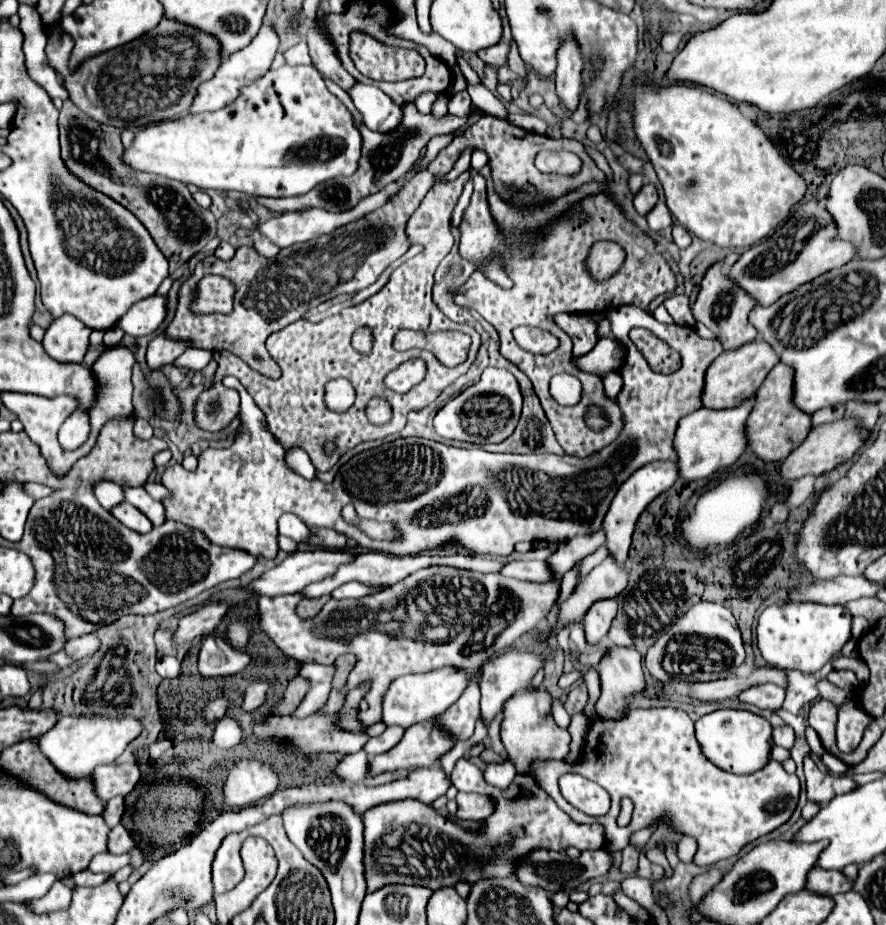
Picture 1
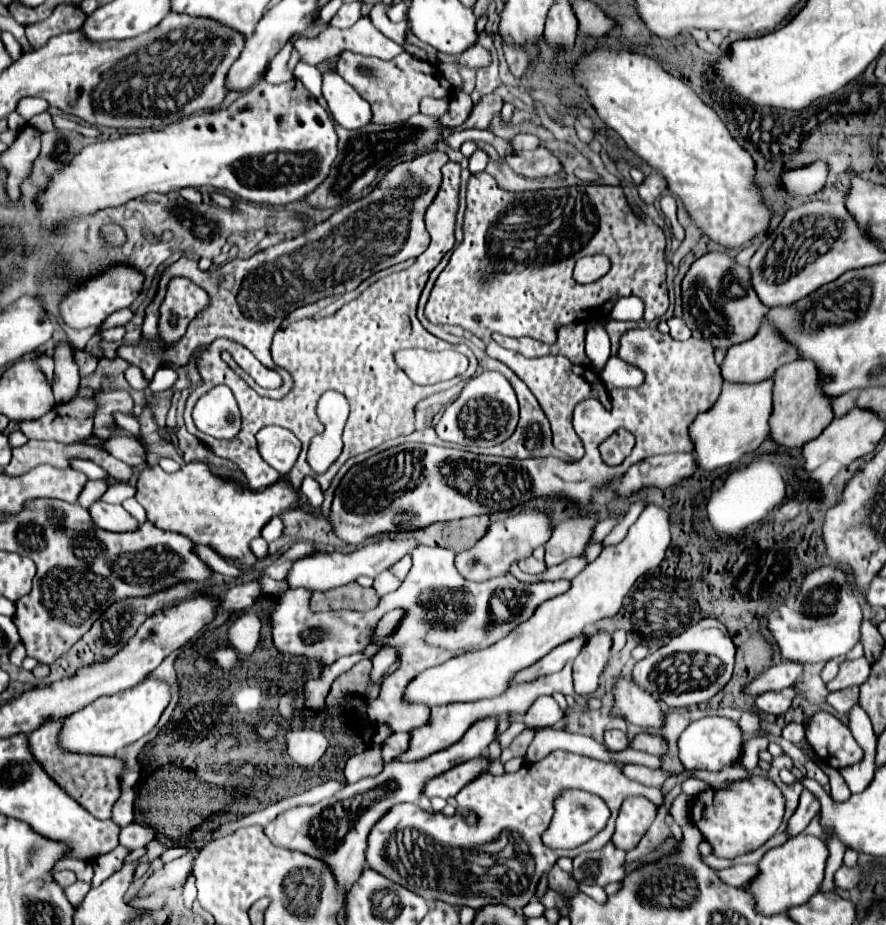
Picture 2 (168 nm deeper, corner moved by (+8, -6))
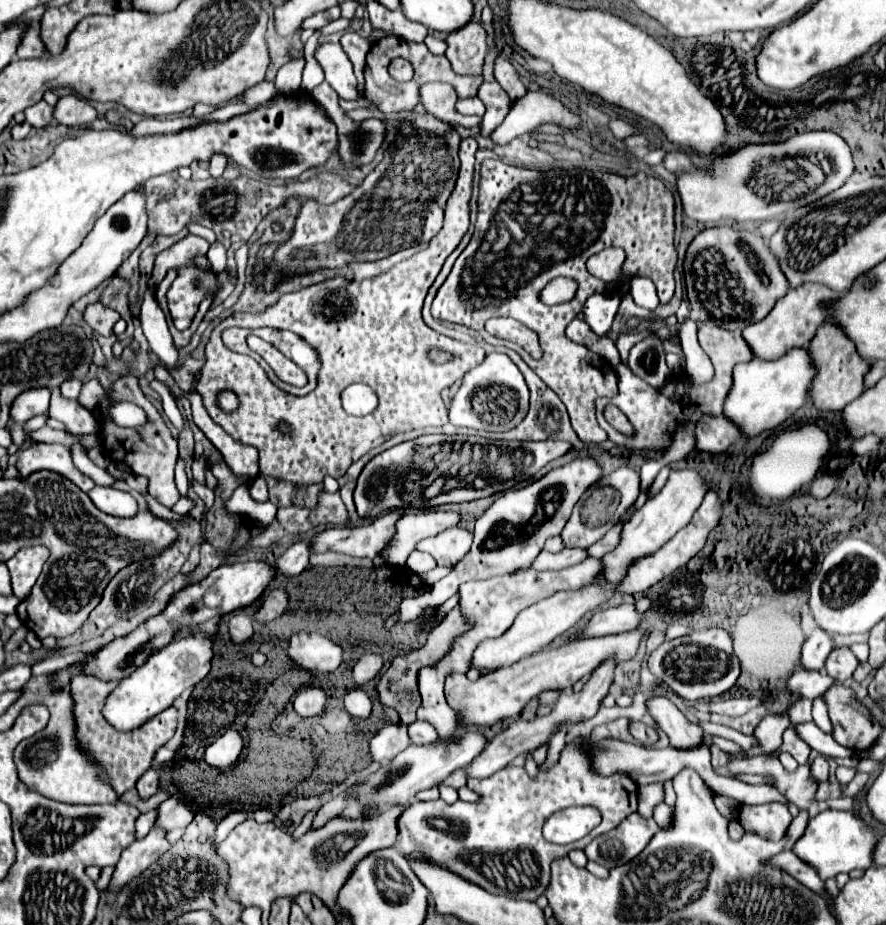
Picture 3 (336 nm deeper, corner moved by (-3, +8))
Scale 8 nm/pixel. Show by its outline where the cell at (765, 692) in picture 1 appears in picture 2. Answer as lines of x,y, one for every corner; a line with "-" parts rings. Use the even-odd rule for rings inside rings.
764,692
756,698
756,708
766,714
782,714
788,710
792,698
782,692

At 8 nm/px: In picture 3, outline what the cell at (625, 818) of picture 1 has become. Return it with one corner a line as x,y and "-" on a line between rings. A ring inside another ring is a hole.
575,740
565,746
561,752
561,760
545,774
539,772
539,778
533,780
525,772
525,768
507,766
495,772
489,778
468,778
467,786
481,796
481,802
455,802
445,804
443,800
435,802
415,802
411,804
403,816
399,818
399,842
395,848
403,854
409,852
425,852
437,864
447,866
449,870
465,876
469,882
479,884
491,894
509,894
505,884
505,868
503,856
519,856
521,852
529,852
537,864
539,874
529,876
529,900
535,902
549,886
549,864
559,856
567,856
571,850
583,850
593,838
617,828
621,820
625,820
631,812
637,810
637,784
627,774
613,774
609,778
601,778
593,774
589,766
587,746
589,740
-
595,796
601,796
601,824
587,838
569,846
555,846
547,842
541,834
545,820
563,808
569,806
591,806
595,804
-
465,830
467,836
451,836

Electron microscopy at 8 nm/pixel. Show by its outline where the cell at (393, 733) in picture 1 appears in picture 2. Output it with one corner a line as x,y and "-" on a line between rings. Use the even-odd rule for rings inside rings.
406,732
390,734
382,744
382,760
390,762
394,756
402,754
408,748
408,740
410,740
410,734
406,734

